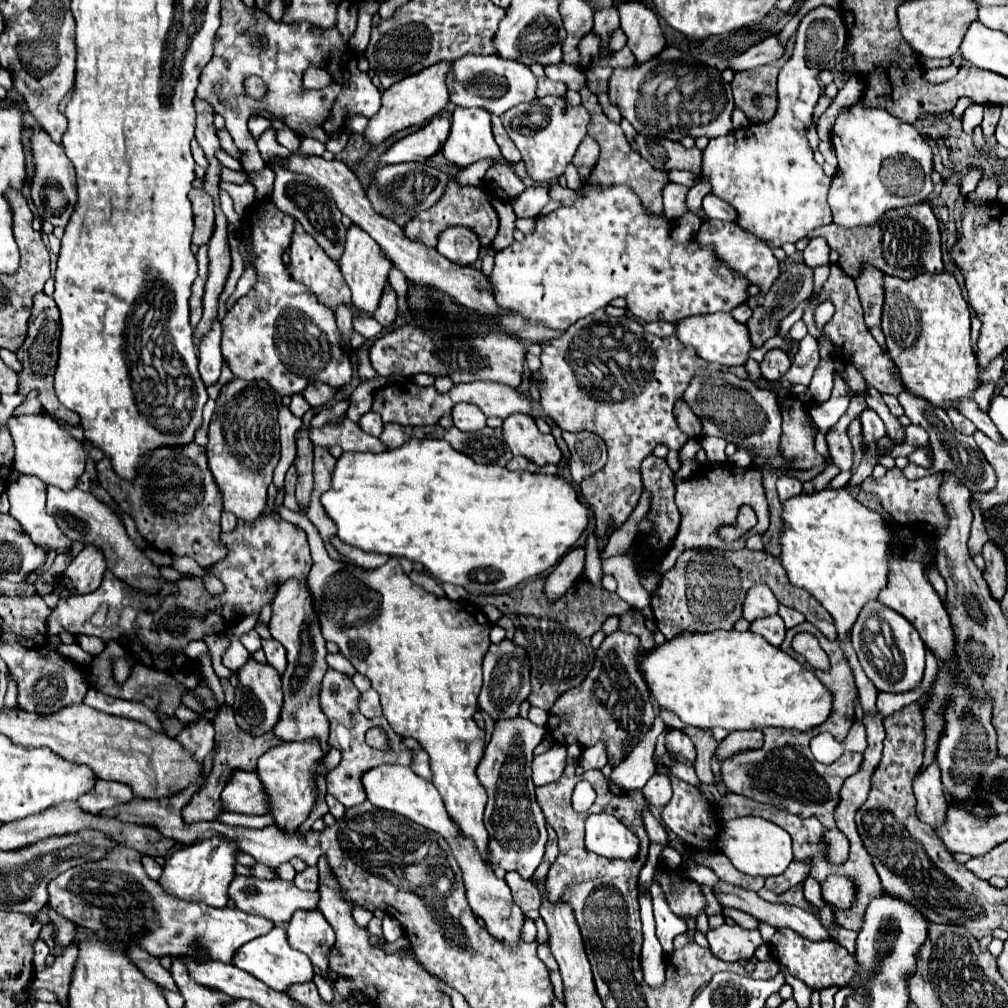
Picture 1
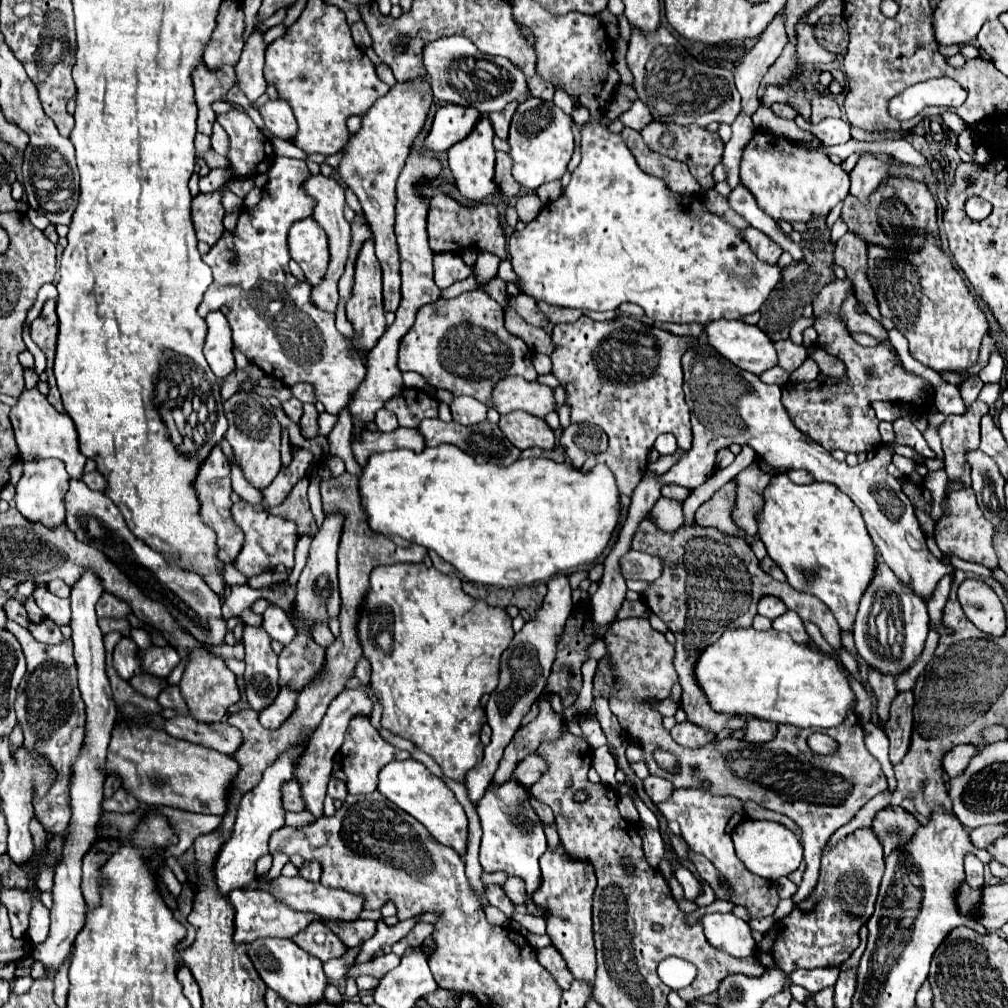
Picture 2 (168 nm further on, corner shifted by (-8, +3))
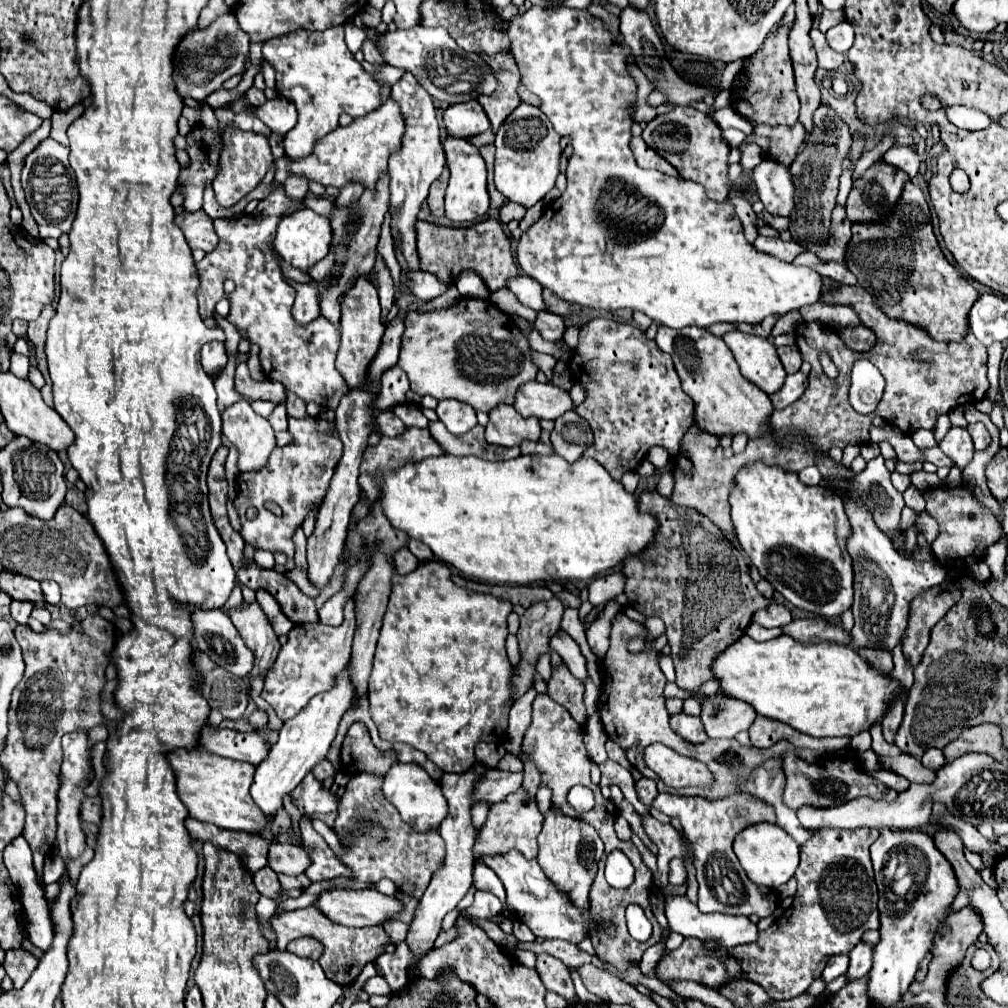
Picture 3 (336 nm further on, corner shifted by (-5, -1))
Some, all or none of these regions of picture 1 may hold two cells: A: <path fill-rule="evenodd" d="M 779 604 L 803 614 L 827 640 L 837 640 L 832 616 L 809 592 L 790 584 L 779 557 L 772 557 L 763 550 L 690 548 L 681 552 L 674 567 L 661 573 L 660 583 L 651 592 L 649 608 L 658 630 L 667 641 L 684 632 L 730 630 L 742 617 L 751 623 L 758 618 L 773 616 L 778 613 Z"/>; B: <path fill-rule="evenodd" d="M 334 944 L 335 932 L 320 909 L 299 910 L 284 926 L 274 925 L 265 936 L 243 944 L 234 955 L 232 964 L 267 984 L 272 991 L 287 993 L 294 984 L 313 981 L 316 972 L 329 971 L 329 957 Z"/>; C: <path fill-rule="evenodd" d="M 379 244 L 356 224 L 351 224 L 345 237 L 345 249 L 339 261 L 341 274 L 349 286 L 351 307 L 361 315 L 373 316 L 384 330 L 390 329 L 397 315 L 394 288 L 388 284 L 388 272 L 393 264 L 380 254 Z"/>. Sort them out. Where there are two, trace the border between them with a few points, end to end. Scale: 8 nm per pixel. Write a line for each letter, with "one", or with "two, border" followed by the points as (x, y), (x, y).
A: two, border (779, 603), (763, 583), (758, 583), (745, 594), (742, 605), (743, 616)
B: two, border (284, 926), (287, 942), (295, 949), (305, 953), (316, 971)
C: two, border (387, 283), (383, 287), (377, 307), (372, 315)

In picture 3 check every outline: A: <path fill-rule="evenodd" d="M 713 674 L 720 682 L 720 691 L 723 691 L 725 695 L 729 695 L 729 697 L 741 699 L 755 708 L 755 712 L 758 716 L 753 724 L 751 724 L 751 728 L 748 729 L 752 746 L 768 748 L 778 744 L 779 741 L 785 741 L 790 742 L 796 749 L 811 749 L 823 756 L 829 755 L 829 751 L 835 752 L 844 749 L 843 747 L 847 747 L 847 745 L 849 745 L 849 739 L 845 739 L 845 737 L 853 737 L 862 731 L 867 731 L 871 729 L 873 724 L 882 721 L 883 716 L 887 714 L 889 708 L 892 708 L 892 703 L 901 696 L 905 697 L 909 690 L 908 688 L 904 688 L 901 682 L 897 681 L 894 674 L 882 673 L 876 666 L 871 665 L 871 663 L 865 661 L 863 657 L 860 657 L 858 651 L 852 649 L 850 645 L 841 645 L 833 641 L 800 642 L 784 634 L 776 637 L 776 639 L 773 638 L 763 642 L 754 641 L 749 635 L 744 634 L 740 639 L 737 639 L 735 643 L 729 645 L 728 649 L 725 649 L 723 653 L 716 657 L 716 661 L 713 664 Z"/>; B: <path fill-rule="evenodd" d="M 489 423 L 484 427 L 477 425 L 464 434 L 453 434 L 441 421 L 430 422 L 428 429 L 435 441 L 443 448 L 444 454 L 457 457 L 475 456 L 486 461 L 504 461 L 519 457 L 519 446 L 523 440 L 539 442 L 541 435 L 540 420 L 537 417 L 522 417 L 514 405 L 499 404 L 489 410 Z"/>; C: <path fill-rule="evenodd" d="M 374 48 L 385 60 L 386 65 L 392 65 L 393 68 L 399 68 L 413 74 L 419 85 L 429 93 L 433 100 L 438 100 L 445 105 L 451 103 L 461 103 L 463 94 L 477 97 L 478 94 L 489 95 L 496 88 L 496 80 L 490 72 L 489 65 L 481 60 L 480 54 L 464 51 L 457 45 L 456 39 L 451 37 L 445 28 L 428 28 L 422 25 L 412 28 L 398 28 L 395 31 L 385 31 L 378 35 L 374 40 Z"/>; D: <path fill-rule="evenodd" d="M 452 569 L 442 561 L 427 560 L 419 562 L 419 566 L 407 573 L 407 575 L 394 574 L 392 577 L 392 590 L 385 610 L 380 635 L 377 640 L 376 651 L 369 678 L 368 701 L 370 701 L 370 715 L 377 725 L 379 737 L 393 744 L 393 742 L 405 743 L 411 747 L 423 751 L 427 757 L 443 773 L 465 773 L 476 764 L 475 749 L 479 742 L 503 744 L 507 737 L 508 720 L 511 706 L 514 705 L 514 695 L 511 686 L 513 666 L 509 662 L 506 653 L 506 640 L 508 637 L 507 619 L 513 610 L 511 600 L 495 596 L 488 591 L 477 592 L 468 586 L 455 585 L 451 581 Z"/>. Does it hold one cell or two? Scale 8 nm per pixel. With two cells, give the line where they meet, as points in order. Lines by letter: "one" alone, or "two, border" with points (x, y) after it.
A: two, border (758, 715), (780, 720), (810, 736), (844, 737)
B: two, border (484, 427), (484, 437), (490, 443), (503, 446), (516, 444), (518, 446)
C: one
D: one

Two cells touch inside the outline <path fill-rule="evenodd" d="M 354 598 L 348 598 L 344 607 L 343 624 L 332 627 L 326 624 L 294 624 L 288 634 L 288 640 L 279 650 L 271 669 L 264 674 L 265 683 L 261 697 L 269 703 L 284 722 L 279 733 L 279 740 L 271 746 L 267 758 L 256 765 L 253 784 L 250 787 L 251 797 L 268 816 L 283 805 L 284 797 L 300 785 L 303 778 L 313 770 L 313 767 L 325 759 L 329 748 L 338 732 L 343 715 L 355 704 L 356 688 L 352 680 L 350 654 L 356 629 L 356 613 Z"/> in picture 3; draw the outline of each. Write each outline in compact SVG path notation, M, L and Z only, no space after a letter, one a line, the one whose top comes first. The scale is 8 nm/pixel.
M348 598L344 607L343 624L332 627L326 624L294 624L288 640L279 650L271 669L264 674L265 683L261 697L285 722L292 719L307 705L313 696L330 690L334 677L347 662L350 662L352 643L356 629L354 598Z
M347 662L334 677L330 690L313 696L295 717L283 723L279 740L271 746L267 758L260 765L256 765L254 781L250 787L251 797L261 811L272 816L283 805L284 797L292 793L313 767L326 758L343 715L355 704L355 696L351 662Z

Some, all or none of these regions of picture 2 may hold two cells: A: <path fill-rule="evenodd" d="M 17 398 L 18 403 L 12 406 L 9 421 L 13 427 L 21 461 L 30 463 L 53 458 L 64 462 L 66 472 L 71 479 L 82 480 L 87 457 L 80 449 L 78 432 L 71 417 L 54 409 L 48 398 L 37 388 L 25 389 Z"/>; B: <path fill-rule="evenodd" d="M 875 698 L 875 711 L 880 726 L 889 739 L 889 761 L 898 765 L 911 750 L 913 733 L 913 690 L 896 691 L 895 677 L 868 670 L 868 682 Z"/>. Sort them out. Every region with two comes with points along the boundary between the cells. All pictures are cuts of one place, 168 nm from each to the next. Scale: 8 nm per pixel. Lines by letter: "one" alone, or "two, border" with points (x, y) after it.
A: one
B: two, border (898, 691), (890, 703), (885, 728)

